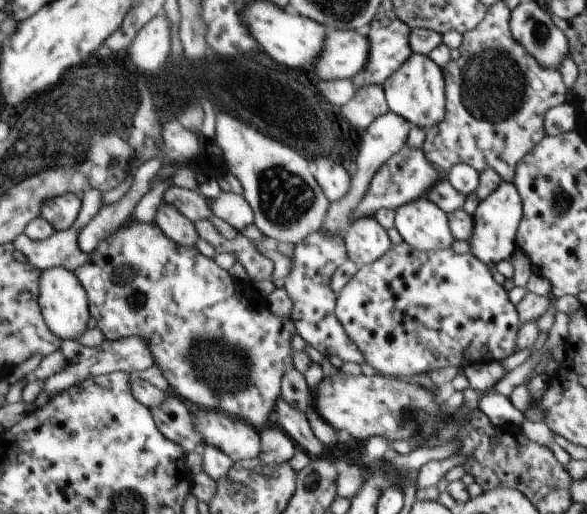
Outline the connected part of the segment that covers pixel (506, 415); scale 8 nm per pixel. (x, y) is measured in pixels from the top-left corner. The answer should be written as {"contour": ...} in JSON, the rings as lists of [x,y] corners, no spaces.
{"contour":[[[497,391],[483,395],[478,402],[478,409],[489,418],[491,425],[501,428],[504,425],[520,425],[524,414],[517,411],[508,397],[504,397]]]}

